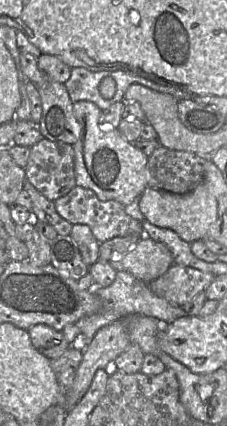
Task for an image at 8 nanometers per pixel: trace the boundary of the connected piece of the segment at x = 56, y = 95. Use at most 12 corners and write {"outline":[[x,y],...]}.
{"outline":[[45,75],[38,128],[52,141],[75,144],[82,126],[63,83]]}

